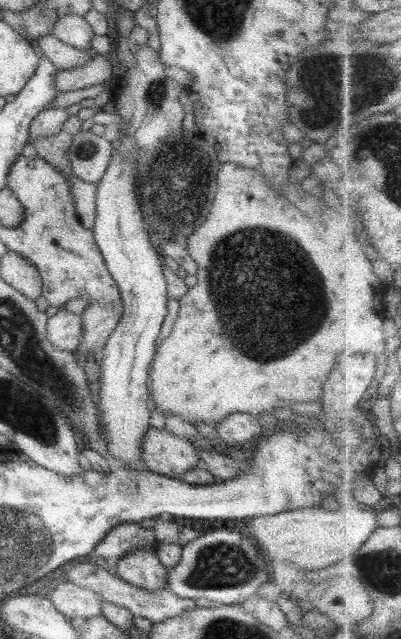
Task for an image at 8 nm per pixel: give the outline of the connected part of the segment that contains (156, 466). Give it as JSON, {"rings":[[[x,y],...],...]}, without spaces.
{"rings":[[[151,427],[142,442],[143,461],[147,470],[172,479],[198,467],[200,457],[196,447],[185,438],[176,437],[167,431]]]}

